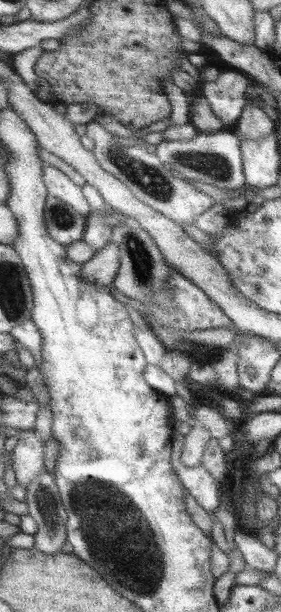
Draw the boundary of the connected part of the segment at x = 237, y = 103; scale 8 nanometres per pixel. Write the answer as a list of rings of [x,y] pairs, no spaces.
[[[237,69],[219,73],[214,81],[200,83],[213,112],[225,122],[224,129],[233,129],[238,125],[247,105],[245,93],[249,85],[254,85],[254,79]]]

